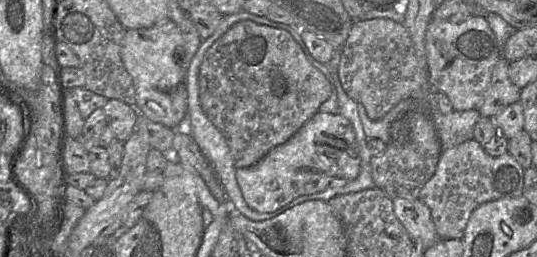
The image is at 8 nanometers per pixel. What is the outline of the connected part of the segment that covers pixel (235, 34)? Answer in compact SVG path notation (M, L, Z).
M250 20L232 25L207 50L200 65L198 85L201 107L224 136L236 168L256 164L272 148L289 140L331 95L327 76L309 63L288 32Z

